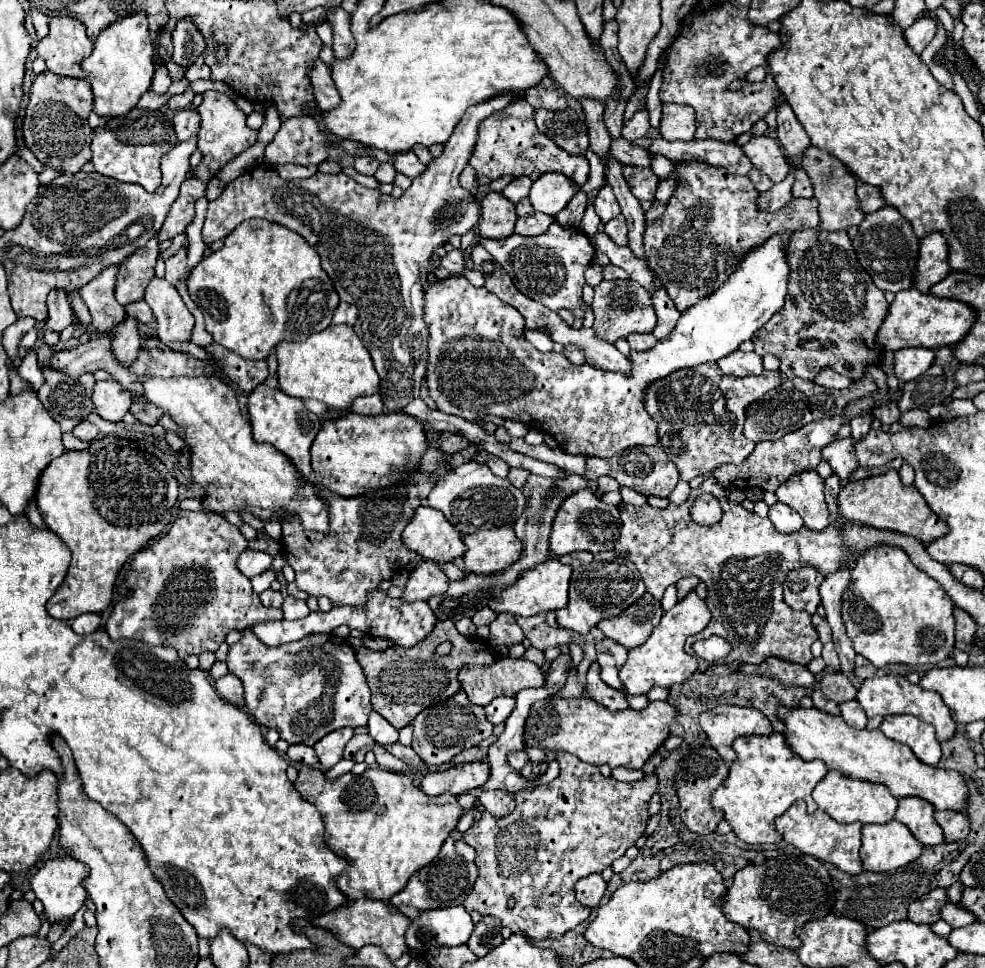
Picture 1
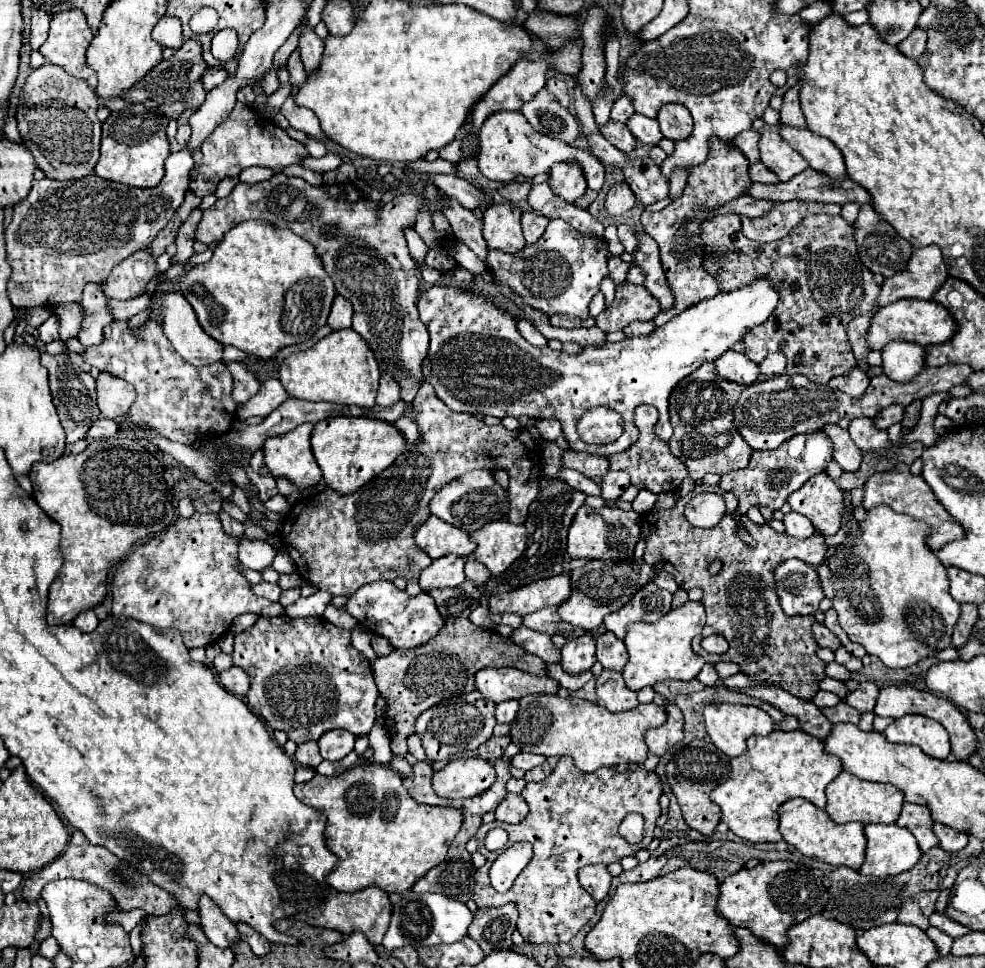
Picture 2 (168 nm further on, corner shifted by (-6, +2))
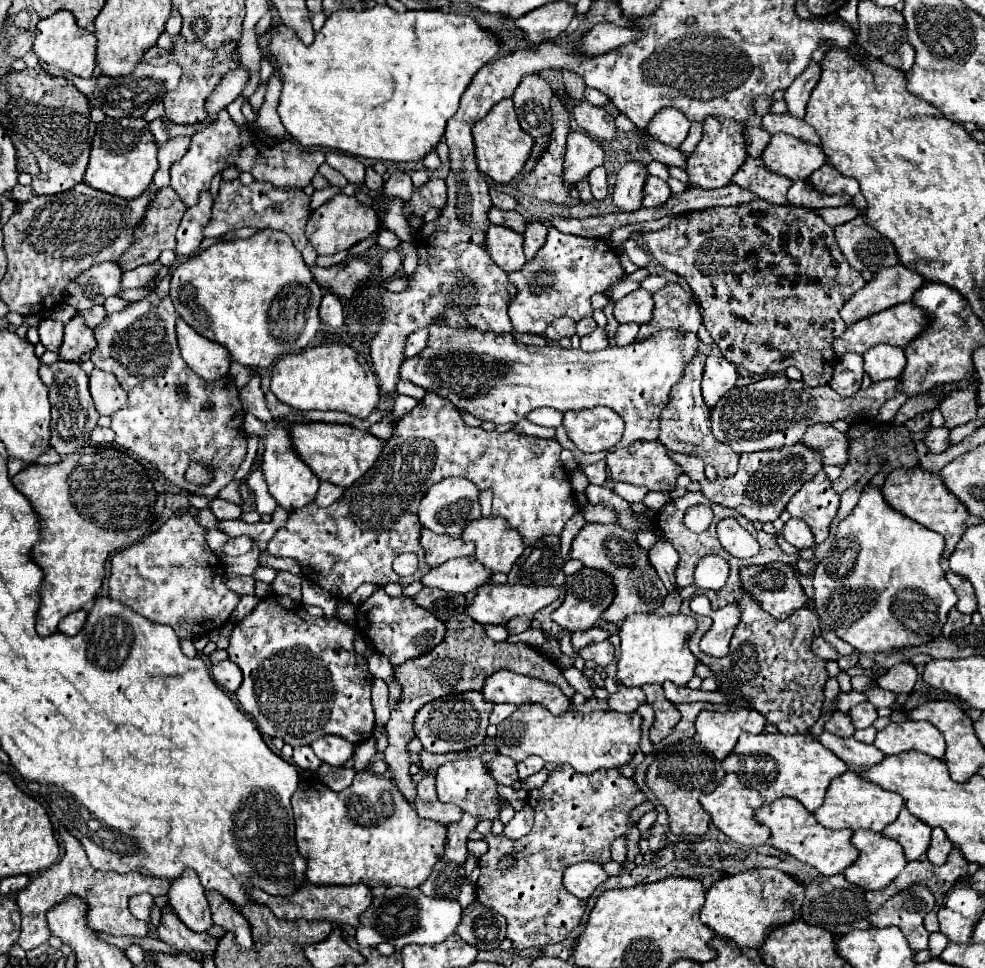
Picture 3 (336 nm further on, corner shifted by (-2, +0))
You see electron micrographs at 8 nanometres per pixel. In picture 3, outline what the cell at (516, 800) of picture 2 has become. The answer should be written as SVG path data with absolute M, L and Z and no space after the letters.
M525 806L523 810L519 810L513 816L513 820L509 824L505 824L503 834L507 838L511 838L511 840L519 840L519 838L523 838L531 830L531 826L533 826L533 808Z

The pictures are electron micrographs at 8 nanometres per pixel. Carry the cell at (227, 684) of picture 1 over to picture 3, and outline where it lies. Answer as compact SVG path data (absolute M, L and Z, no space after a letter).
M223 660L219 664L213 664L211 666L211 676L229 694L233 694L241 686L241 680L243 680L241 670L231 660Z

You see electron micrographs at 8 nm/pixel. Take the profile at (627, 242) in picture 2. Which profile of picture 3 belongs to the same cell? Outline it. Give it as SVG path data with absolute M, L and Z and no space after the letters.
M627 240L625 242L625 250L623 250L627 256L629 256L629 260L635 264L635 266L639 266L639 268L643 268L643 266L647 266L649 262L651 262L651 256L635 242L635 240Z

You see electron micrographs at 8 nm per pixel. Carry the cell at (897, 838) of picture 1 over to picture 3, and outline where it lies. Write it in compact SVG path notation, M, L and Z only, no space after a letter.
M855 830L851 844L857 848L857 860L843 872L851 884L867 890L883 890L905 868L903 848L871 830Z

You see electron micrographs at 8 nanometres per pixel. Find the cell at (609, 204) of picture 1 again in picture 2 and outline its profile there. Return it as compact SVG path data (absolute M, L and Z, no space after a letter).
M623 182L623 184L615 184L611 186L607 200L605 200L605 210L611 216L621 216L625 212L629 212L635 204L635 194L631 192L631 188Z

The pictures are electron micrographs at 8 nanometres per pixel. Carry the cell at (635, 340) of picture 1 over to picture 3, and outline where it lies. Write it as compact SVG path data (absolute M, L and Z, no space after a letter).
M621 324L617 328L613 340L615 340L617 346L627 346L627 344L631 344L635 340L637 332L639 332L639 324Z

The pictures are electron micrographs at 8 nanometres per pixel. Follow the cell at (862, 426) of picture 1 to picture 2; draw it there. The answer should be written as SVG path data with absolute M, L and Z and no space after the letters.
M889 406L887 410L879 412L873 418L873 422L879 426L879 430L887 430L891 424L901 422L901 418L903 418L903 406Z

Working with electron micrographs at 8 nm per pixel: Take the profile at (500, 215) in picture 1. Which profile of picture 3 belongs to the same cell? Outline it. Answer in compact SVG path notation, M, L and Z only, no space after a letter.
M489 226L487 252L491 254L493 262L505 272L517 272L525 264L523 236L505 226Z

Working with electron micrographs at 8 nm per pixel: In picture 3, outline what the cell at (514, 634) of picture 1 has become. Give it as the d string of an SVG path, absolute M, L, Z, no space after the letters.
M573 668L573 672L567 672L567 670L563 670L563 672L565 672L567 682L569 682L577 692L581 692L585 698L595 698L593 688L591 688L589 680L583 676L583 672L579 672L577 668Z

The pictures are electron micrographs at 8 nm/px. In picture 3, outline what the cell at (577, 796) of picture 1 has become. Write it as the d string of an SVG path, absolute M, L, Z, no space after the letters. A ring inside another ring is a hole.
M571 766L553 770L547 782L529 792L529 806L535 810L533 830L521 840L487 834L489 852L481 856L481 876L475 892L477 900L495 908L507 918L507 938L513 948L525 950L531 946L547 946L561 942L579 926L585 912L585 902L563 888L563 872L577 862L607 862L615 838L625 838L627 860L635 860L641 834L635 824L629 824L629 812L645 800L633 778L621 776L615 768L599 770L591 776L579 776ZM503 856L517 856L515 870L499 870Z

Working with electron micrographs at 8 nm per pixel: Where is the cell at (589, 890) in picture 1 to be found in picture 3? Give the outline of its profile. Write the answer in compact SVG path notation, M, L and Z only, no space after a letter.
M579 862L569 866L563 872L563 886L575 894L579 900L587 900L591 892L607 880L607 872L601 868L601 864L595 862Z

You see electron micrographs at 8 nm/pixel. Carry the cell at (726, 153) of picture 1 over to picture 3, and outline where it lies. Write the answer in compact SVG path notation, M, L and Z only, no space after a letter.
M749 126L745 130L745 138L747 138L747 152L749 156L761 156L763 148L767 148L771 134L767 130L763 130L761 126Z

